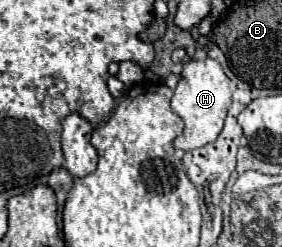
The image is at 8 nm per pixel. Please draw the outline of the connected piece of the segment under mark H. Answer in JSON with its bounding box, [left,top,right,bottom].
[171,58,231,150]

